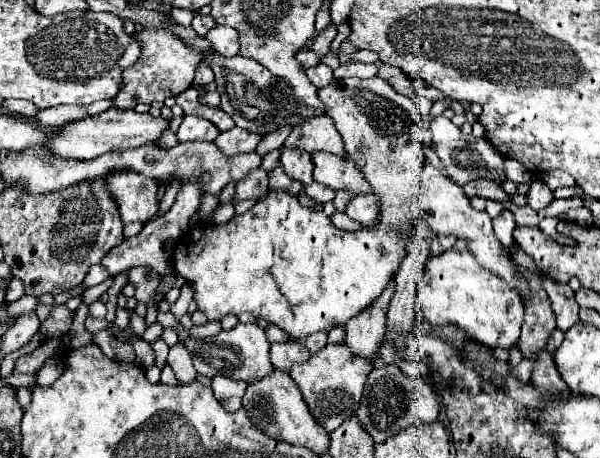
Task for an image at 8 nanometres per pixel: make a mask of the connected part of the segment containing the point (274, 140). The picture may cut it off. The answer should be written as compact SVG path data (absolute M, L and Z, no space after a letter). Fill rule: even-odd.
M285 125L281 129L263 136L255 151L264 156L273 150L280 150L291 131L292 127Z

